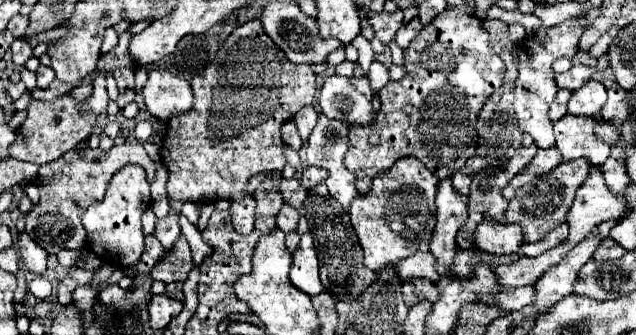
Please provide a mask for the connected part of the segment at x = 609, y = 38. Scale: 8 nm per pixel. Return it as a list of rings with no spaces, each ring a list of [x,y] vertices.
[[[613,26],[607,34],[603,34],[593,46],[591,46],[591,50],[589,50],[589,54],[593,56],[593,58],[599,58],[599,56],[603,56],[603,54],[607,54],[607,50],[609,50],[609,46],[611,46],[611,42],[615,40],[615,36],[617,36],[617,32],[619,32],[619,28],[617,26]]]

